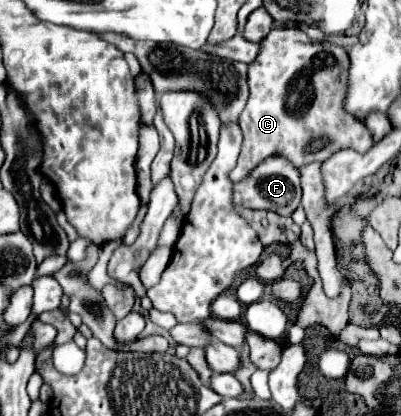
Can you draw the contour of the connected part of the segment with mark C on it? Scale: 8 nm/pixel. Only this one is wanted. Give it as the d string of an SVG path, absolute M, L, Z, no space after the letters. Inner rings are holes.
M274 25L274 27L272 27L272 31L270 31L270 33L268 33L268 35L266 35L266 37L264 37L264 39L262 39L262 49L260 49L260 53L258 53L258 57L256 57L256 59L254 59L254 63L250 63L250 67L248 67L248 85L250 85L250 99L248 99L248 103L246 103L246 109L244 109L244 113L242 113L242 115L240 115L240 129L242 129L242 133L244 133L244 143L242 143L242 153L240 153L240 157L238 157L238 165L236 165L236 167L234 167L234 171L232 171L232 173L230 173L230 179L232 179L232 181L234 181L234 183L238 183L238 181L242 181L242 179L246 179L246 175L250 175L250 169L254 169L254 167L258 167L258 165L260 165L260 163L262 163L262 159L266 159L266 157L272 157L272 155L282 155L282 157L286 157L286 159L288 159L288 161L290 161L290 163L292 163L292 165L294 165L294 167L298 167L298 169L300 169L300 167L302 167L302 165L308 165L308 163L314 163L314 161L320 161L320 163L322 163L322 161L326 161L326 157L332 157L332 155L334 155L334 153L338 153L338 149L354 149L354 151L358 151L358 153L366 153L366 151L368 151L368 149L370 149L370 145L372 145L372 137L370 137L370 131L368 131L368 129L366 129L366 127L364 127L364 125L362 125L362 123L358 123L358 121L356 121L356 119L354 119L354 117L352 117L352 115L350 115L350 113L346 113L346 109L344 109L344 101L346 101L346 89L348 89L348 67L350 67L350 59L348 59L348 53L346 53L346 49L342 49L342 47L336 47L336 45L332 45L332 43L324 43L324 41L310 41L310 39L308 39L308 35L306 35L306 33L302 33L302 31L300 31L300 29L294 29L294 27L280 27L280 25ZM310 143L314 143L314 145L316 145L316 147L324 147L324 145L326 145L326 147L324 147L324 149L318 149L318 151L316 151L316 147L312 147L312 151L308 151L308 145L310 145Z

